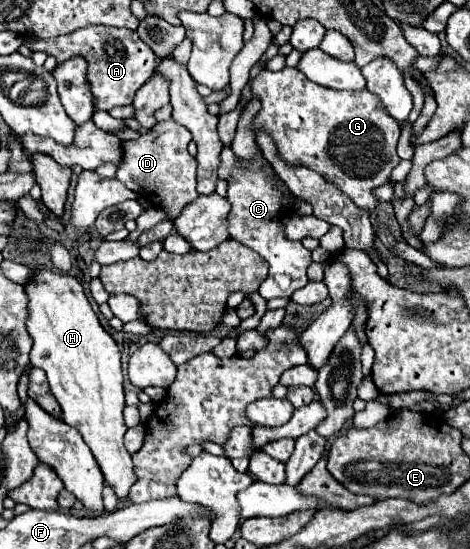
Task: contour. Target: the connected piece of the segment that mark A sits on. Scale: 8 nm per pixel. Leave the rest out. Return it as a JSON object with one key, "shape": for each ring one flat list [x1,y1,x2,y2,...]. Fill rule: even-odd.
{"shape":[[104,25,78,29,70,35,62,35,56,39,24,39,24,45,28,45,28,49,32,51,44,51,48,55,54,55,58,63,76,55,84,57,88,61,88,83,94,93,94,103,96,109,102,111,110,111,118,105,130,105,136,91,152,77,158,63,154,51,146,43,142,43,136,31]]}

